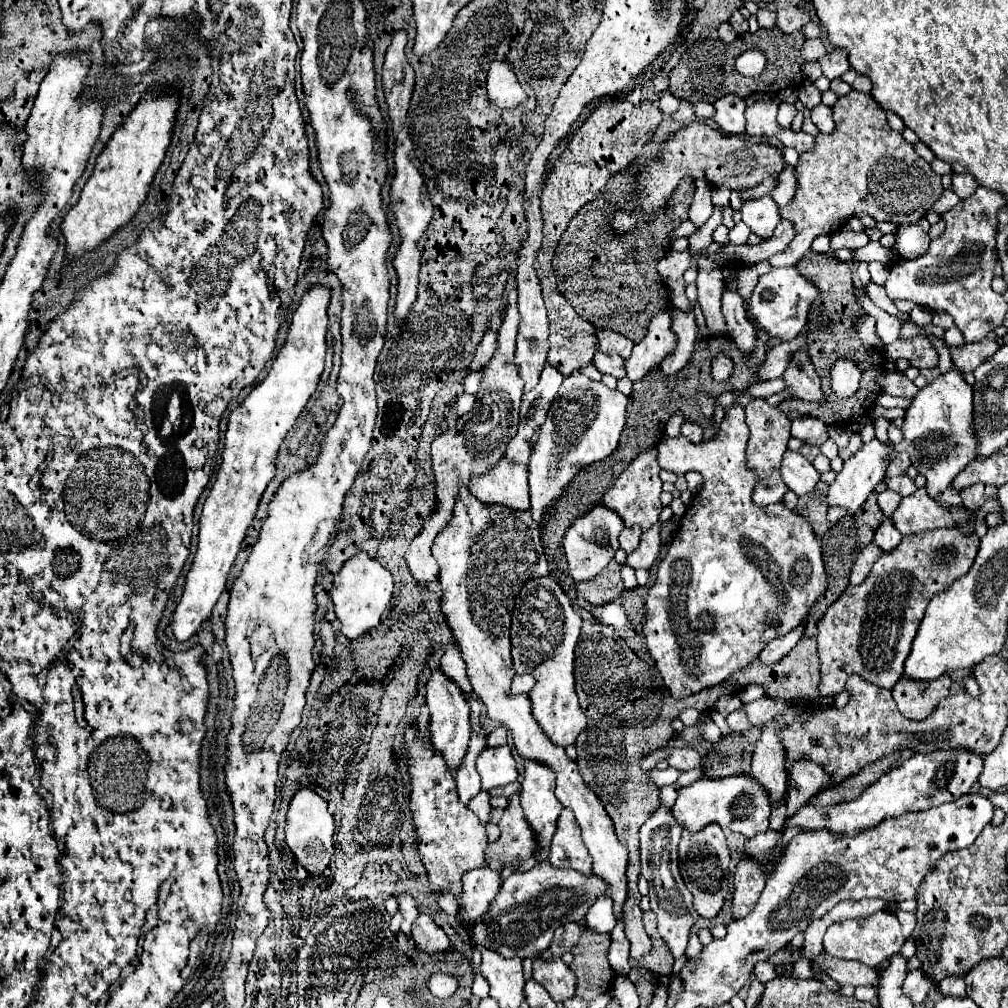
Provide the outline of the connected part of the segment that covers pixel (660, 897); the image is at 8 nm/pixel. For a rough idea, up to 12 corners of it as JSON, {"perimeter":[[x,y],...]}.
{"perimeter":[[671,809],[643,823],[641,875],[657,931],[685,957],[697,919],[677,869]]}

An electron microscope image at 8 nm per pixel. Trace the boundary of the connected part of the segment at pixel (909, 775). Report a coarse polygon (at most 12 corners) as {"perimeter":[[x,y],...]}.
{"perimeter":[[913,755],[859,799],[785,827],[857,835],[967,795],[983,757]]}

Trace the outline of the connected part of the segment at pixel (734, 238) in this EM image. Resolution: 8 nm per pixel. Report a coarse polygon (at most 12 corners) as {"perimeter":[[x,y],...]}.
{"perimeter":[[741,221],[729,231],[731,245],[743,245],[751,229]]}

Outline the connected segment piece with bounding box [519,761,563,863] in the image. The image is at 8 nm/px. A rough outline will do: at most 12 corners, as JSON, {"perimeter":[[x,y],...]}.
{"perimeter":[[525,761],[519,795],[535,833],[535,859],[547,861],[557,817],[555,773]]}

